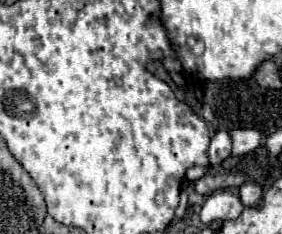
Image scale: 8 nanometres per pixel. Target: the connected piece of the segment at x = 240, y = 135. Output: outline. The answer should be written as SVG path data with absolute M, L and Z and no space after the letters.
M238 127L238 129L230 131L230 137L234 143L232 155L236 155L236 157L242 157L244 153L250 153L261 145L261 134L256 129L240 129Z

